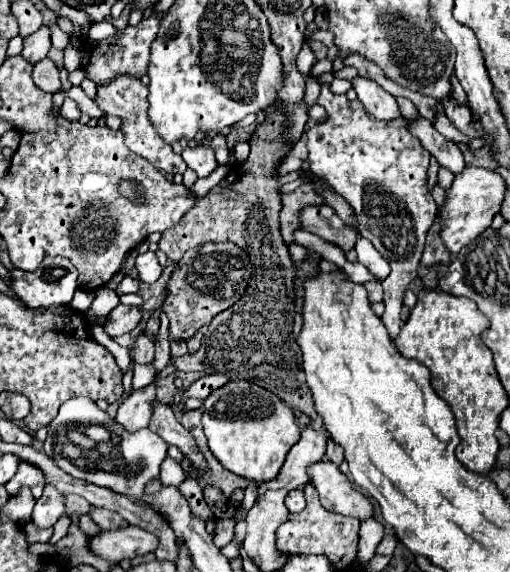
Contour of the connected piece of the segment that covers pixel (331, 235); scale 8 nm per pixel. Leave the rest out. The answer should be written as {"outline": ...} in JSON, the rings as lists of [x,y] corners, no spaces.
{"outline":[[[308,206],[306,210],[300,212],[300,218],[304,230],[322,236],[324,240],[336,244],[344,252],[352,250],[358,240],[358,232],[352,226],[348,226],[344,220],[340,220],[330,206],[320,206],[320,208]]]}

